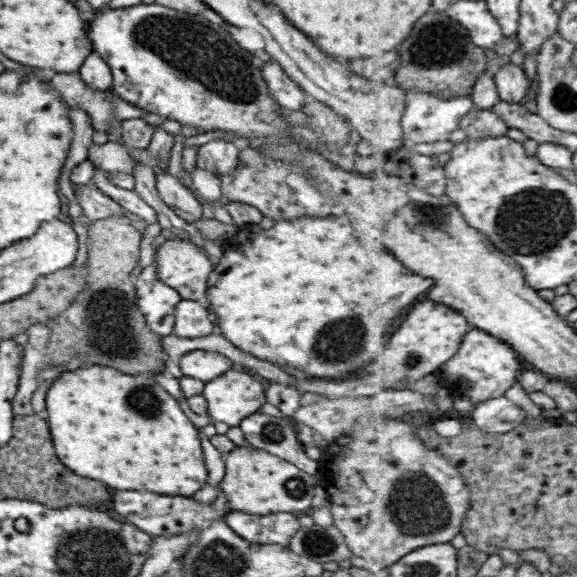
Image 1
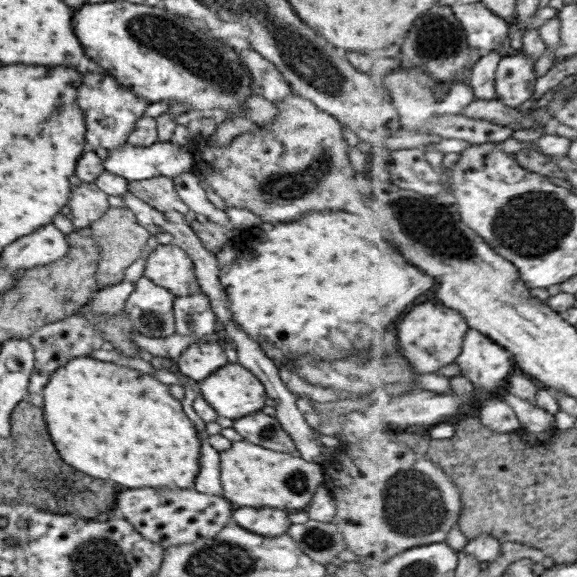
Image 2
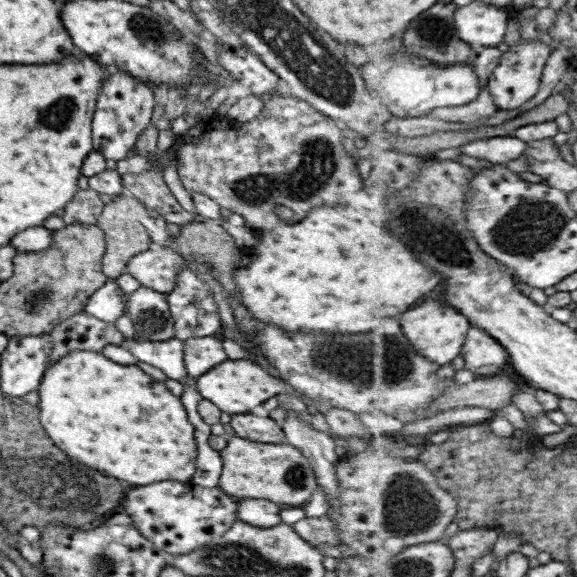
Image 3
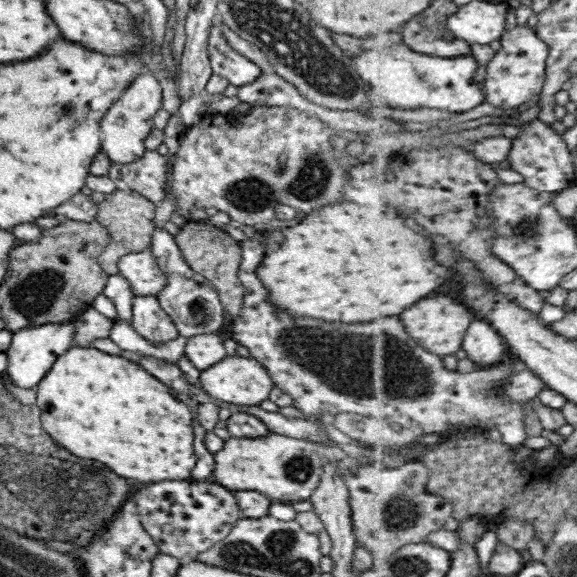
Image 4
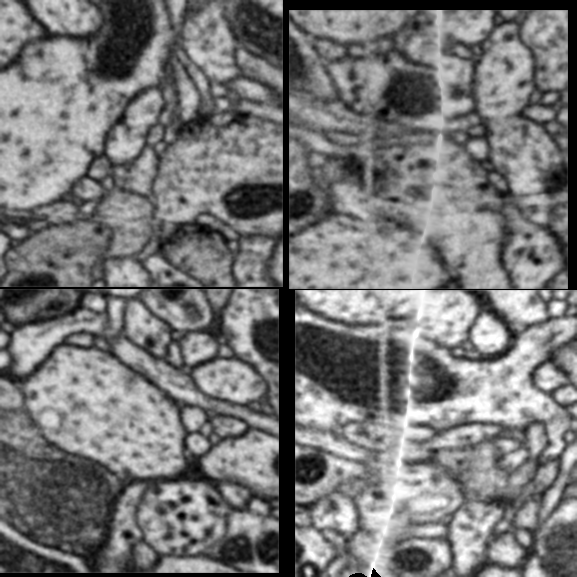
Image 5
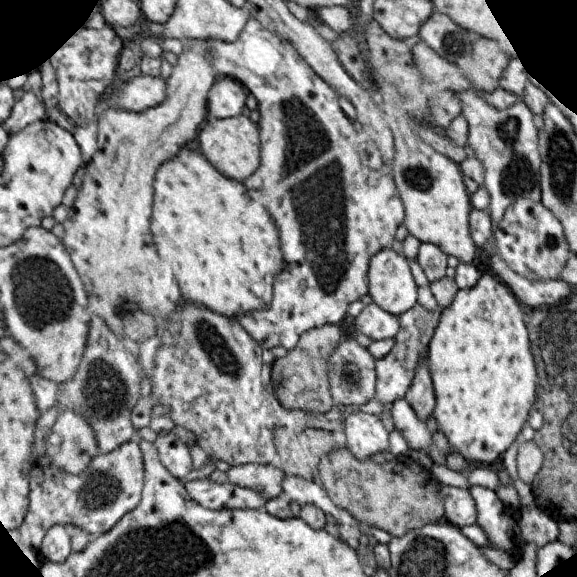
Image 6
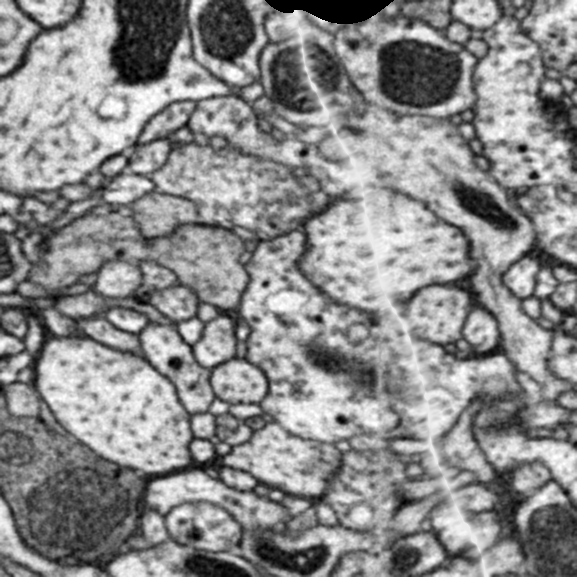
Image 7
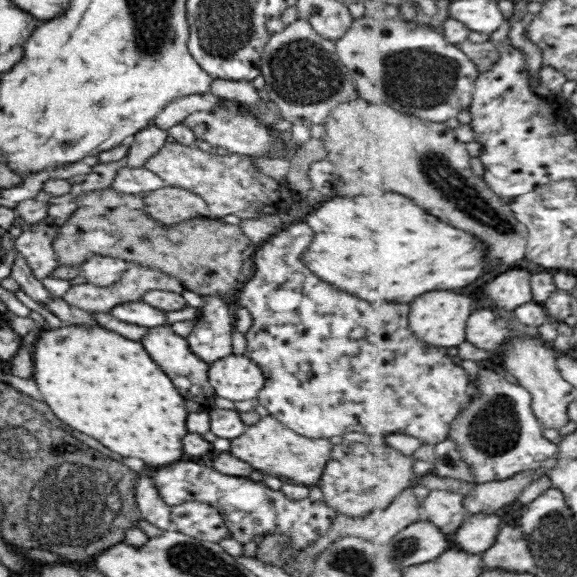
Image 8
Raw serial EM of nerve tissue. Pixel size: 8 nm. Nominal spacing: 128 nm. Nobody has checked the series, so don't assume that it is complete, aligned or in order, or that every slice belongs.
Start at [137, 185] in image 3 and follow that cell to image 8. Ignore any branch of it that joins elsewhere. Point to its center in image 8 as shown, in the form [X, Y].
[144, 145]

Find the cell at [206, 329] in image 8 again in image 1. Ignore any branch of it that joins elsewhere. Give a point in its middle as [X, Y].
[205, 366]

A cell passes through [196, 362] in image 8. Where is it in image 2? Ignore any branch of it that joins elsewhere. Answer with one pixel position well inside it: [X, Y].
[150, 308]

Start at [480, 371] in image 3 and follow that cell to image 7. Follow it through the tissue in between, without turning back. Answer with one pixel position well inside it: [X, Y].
[483, 333]

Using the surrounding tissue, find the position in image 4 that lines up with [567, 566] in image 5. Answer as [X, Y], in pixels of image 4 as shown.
[560, 571]

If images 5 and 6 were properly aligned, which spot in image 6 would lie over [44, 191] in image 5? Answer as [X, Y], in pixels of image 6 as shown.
[332, 543]

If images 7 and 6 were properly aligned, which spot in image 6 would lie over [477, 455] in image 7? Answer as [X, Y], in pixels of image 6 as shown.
[329, 35]

